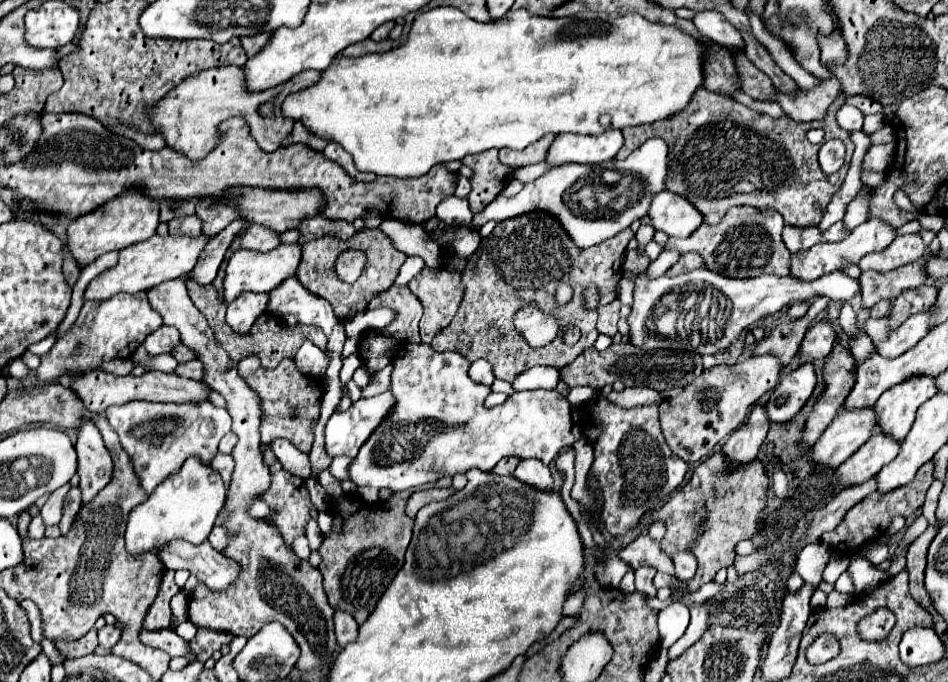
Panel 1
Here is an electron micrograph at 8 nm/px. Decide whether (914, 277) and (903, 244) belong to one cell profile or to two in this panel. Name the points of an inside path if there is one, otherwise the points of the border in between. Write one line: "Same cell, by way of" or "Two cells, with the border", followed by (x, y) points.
Two cells, with the border (862, 270), (874, 270), (882, 273), (890, 272), (904, 265), (914, 263), (914, 261), (928, 253)

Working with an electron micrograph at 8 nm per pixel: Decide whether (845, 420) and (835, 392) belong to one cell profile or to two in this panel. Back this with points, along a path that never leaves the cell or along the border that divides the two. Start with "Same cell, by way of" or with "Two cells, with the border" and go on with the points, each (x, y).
Two cells, with the border (813, 447), (820, 438), (820, 435), (826, 430), (826, 427), (836, 418), (839, 411)

